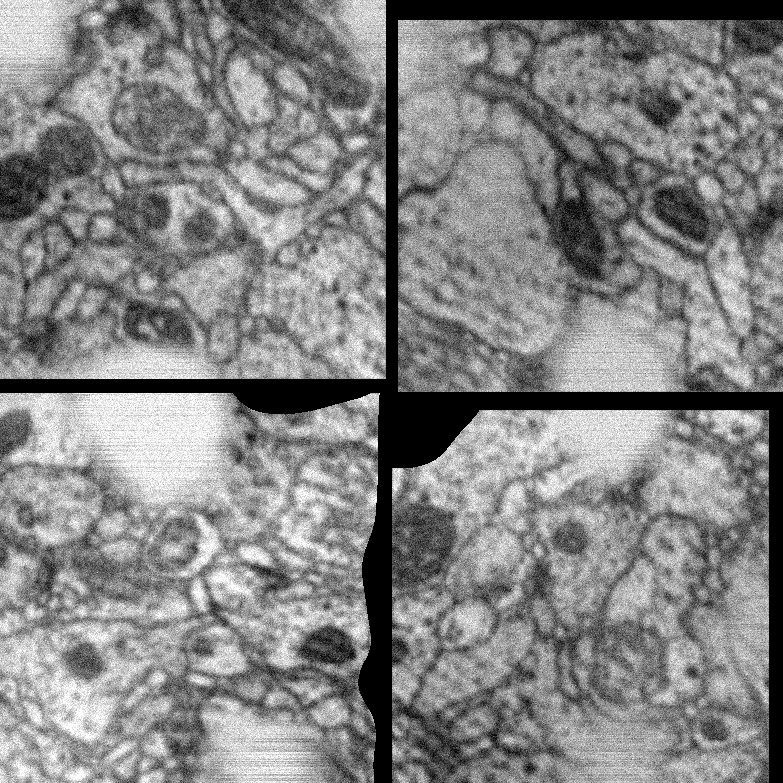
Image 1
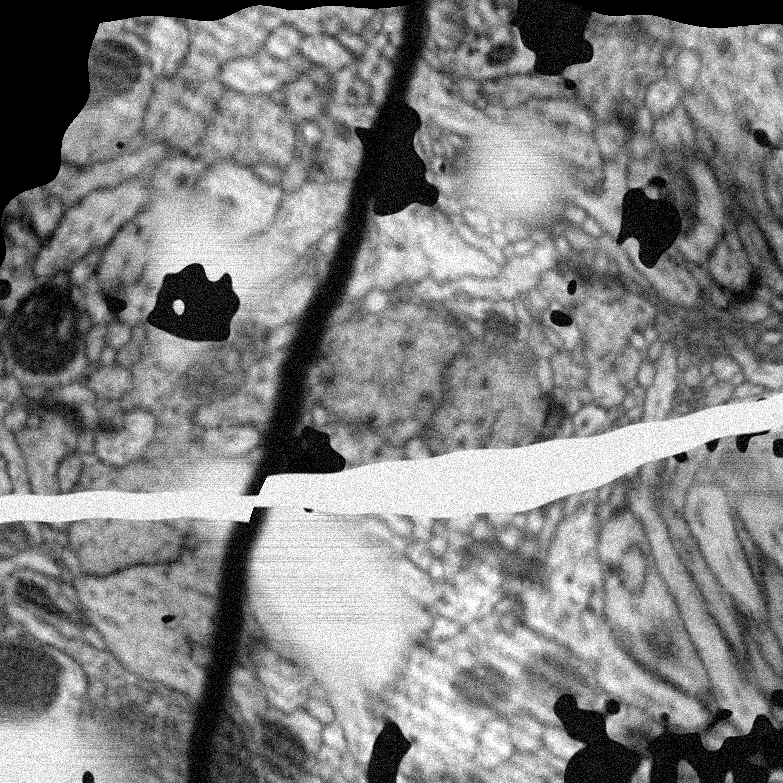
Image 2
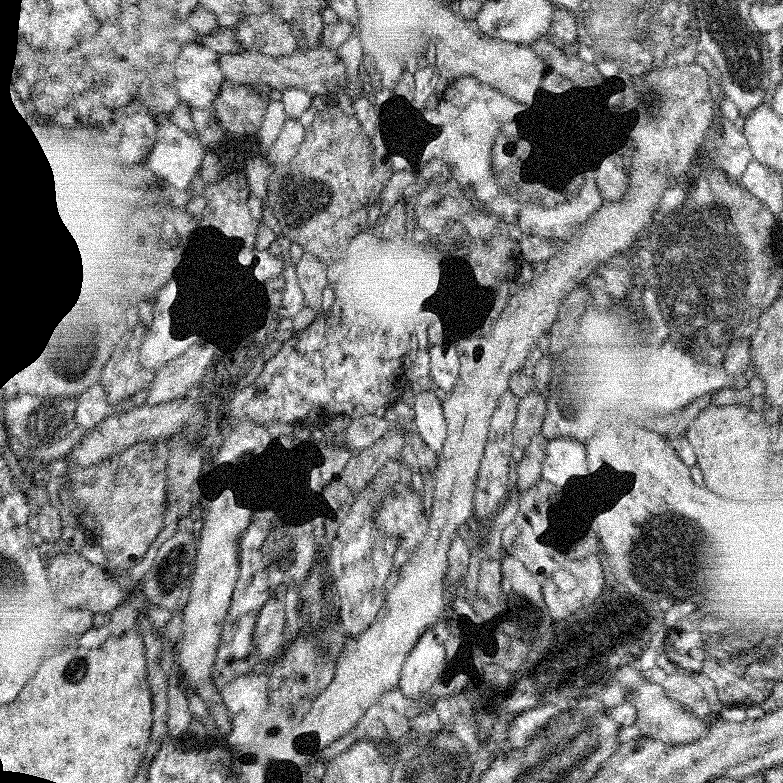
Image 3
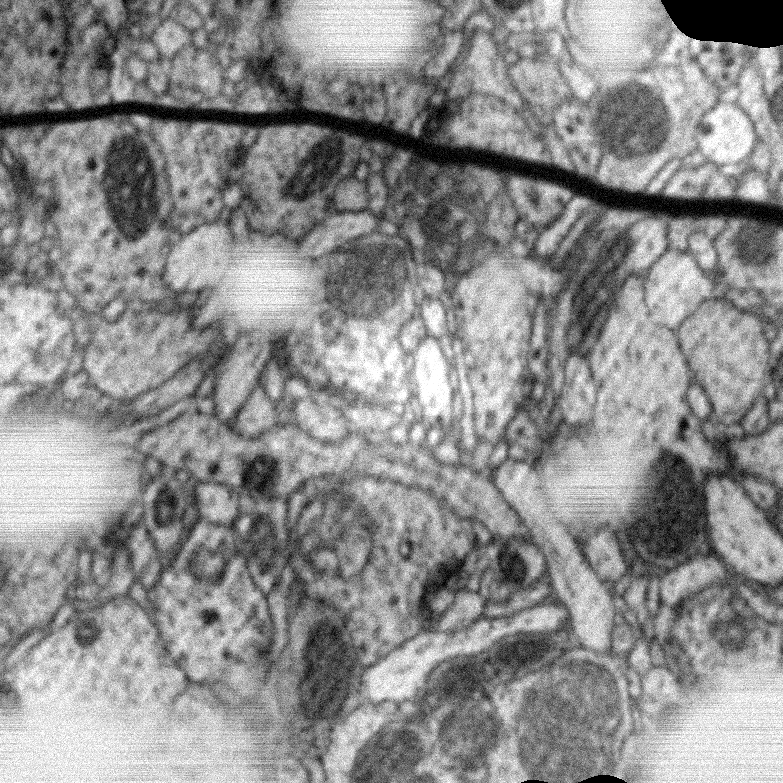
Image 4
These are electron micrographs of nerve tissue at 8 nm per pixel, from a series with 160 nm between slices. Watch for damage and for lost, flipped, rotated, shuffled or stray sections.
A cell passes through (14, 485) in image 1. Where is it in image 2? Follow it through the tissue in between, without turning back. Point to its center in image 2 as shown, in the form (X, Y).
(559, 127)

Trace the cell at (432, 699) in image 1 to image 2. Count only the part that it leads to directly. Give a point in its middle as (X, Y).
(304, 217)

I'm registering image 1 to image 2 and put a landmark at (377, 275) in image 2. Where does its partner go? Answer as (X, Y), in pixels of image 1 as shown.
(688, 702)

